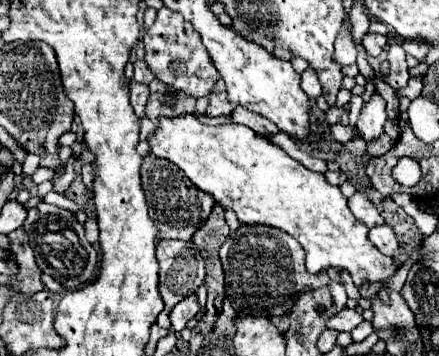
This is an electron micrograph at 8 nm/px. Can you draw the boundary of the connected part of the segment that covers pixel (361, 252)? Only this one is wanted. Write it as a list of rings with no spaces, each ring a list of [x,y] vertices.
[[[180,114],[176,118],[160,118],[156,132],[148,136],[148,144],[158,158],[166,158],[174,162],[180,170],[184,170],[184,174],[192,180],[196,188],[214,196],[214,200],[222,208],[232,208],[242,224],[266,224],[294,236],[306,252],[308,272],[320,272],[330,266],[336,266],[338,270],[348,270],[356,286],[362,286],[364,280],[386,282],[388,276],[396,272],[394,260],[380,254],[376,246],[372,246],[366,234],[366,226],[354,218],[338,186],[328,184],[324,174],[310,172],[308,168],[304,168],[298,160],[290,158],[282,148],[272,144],[268,138],[260,138],[248,126],[242,124],[224,124],[224,128],[208,126],[202,124],[194,114]]]

